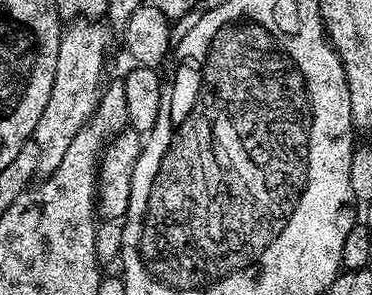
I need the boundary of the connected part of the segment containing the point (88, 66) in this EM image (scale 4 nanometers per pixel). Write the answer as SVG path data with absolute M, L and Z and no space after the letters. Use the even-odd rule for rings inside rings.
M75 19L61 33L54 85L33 134L33 141L38 144L38 170L41 177L48 177L62 164L71 141L83 131L85 123L96 110L104 82L102 76L110 36L109 27L95 19Z

